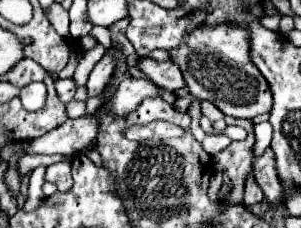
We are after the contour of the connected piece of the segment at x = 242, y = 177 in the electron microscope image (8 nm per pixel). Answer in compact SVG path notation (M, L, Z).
M254 132L246 136L246 140L238 144L230 144L226 150L220 154L212 156L214 168L218 170L228 170L228 176L232 180L232 192L226 204L238 204L242 202L242 192L244 192L244 182L252 174L252 160L254 160Z

